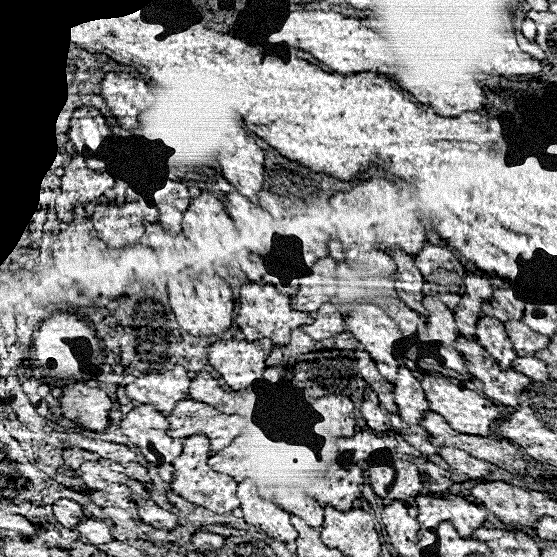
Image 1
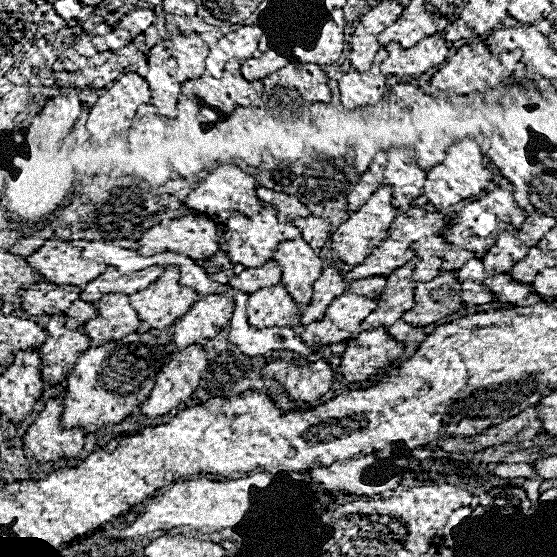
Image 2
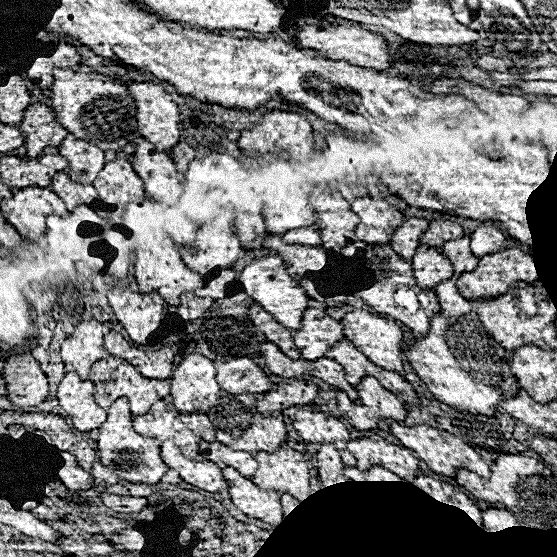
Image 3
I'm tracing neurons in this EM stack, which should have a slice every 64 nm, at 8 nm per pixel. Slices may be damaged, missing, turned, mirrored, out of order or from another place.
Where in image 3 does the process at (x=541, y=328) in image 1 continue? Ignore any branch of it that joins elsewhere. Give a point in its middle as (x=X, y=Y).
(x=485, y=241)

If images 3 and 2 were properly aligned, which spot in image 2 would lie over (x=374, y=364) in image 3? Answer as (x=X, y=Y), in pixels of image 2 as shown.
(x=449, y=148)

